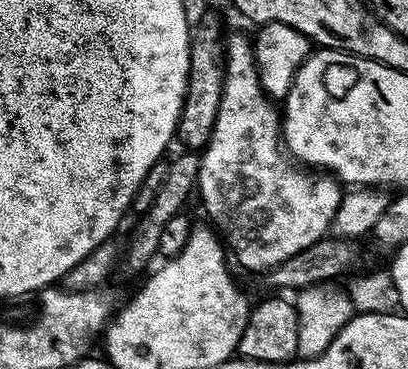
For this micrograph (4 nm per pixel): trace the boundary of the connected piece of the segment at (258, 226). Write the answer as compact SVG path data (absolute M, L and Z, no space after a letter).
M233 34L230 38L228 35L223 42L223 57L225 59L225 83L219 100L219 112L215 116L215 124L209 137L209 143L205 145L199 154L201 163L199 164L195 190L198 195L201 193L201 202L205 205L206 212L209 213L210 220L208 219L208 221L223 235L224 245L231 251L232 257L233 254L237 257L238 264L245 270L268 272L274 270L277 266L282 266L284 262L291 260L299 252L311 248L311 244L320 242L322 238L330 233L333 217L343 197L343 186L336 178L325 172L310 172L305 168L297 171L296 168L298 169L298 167L287 157L286 151L283 149L283 118L279 113L278 107L277 110L273 107L275 105L274 99L266 94L265 89L261 87L261 77L257 71L257 61L253 55L252 41L248 37L245 39L241 34Z

